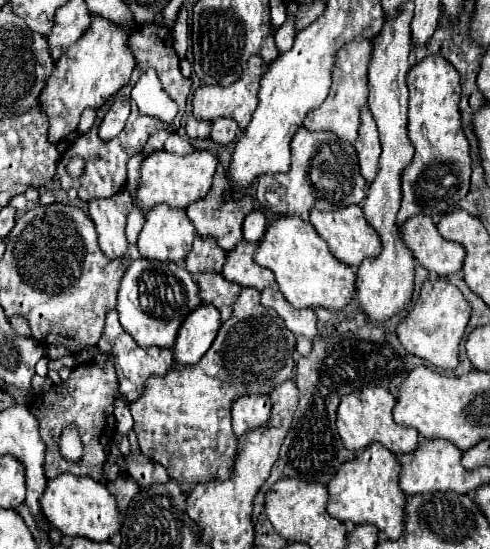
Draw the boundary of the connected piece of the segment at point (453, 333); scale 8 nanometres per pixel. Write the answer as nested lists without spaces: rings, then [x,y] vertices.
[[[426,279],[420,289],[420,297],[412,311],[398,323],[398,341],[402,347],[440,369],[454,369],[458,365],[458,345],[460,337],[470,319],[470,305],[448,279]]]

